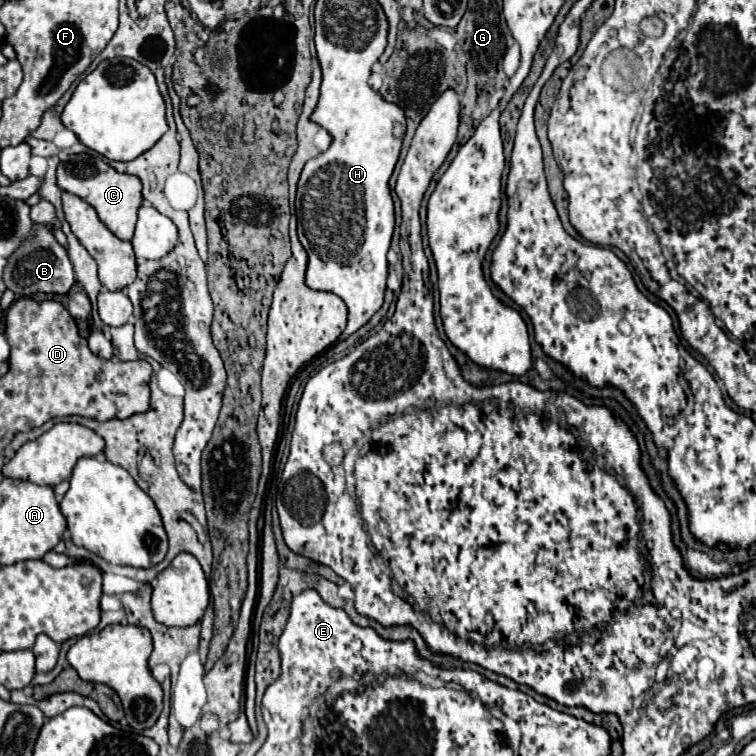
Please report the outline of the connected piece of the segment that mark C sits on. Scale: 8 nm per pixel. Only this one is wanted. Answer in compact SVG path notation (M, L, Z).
M77 154L71 156L67 162L61 162L57 168L57 184L71 194L77 194L85 202L89 202L101 222L121 240L131 240L135 232L135 222L137 222L137 210L141 208L143 194L141 194L141 180L131 174L121 174L115 168L111 168L99 154Z

